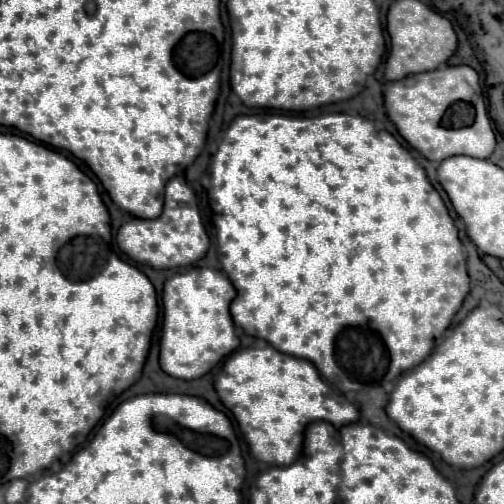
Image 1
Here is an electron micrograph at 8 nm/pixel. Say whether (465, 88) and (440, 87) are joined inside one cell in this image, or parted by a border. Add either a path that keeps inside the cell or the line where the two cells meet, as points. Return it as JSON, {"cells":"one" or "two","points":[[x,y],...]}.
{"cells":"one","points":[[461,91]]}

